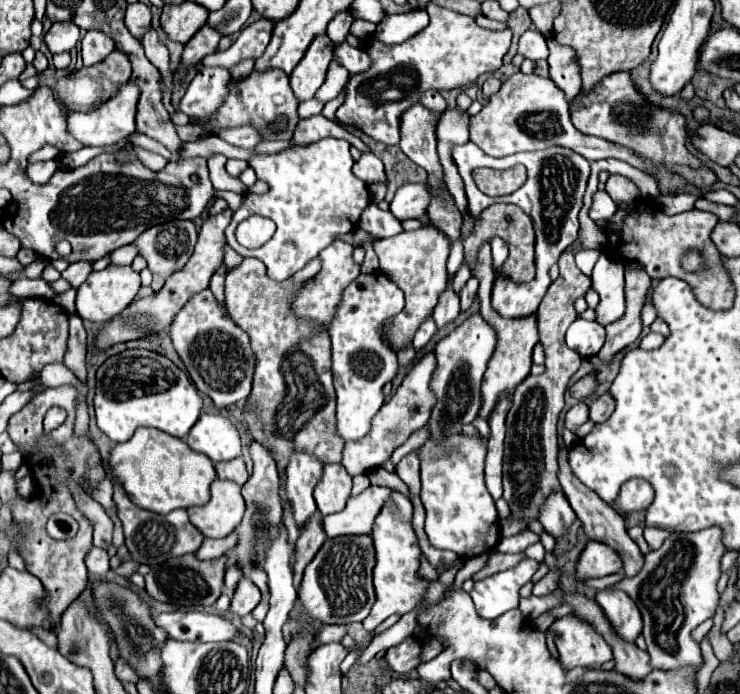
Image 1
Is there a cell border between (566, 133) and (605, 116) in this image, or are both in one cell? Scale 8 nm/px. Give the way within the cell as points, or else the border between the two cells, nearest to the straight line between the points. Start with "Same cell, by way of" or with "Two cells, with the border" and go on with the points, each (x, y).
Two cells, with the border (569, 101), (570, 120), (576, 127), (576, 130), (579, 130), (582, 134), (605, 138), (610, 142), (630, 147), (640, 156), (654, 161), (657, 166)

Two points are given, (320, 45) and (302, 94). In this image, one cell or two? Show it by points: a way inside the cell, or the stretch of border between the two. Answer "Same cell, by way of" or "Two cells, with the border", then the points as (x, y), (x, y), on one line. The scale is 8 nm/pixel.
Same cell, by way of (312, 51)

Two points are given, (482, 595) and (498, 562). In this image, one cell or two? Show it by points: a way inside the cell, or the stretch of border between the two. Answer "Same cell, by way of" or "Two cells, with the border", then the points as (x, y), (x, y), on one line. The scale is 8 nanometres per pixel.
Two cells, with the border (475, 581), (483, 580), (488, 576), (498, 574), (498, 572), (503, 572), (504, 570), (514, 568), (514, 566), (517, 566), (522, 560), (527, 559)

